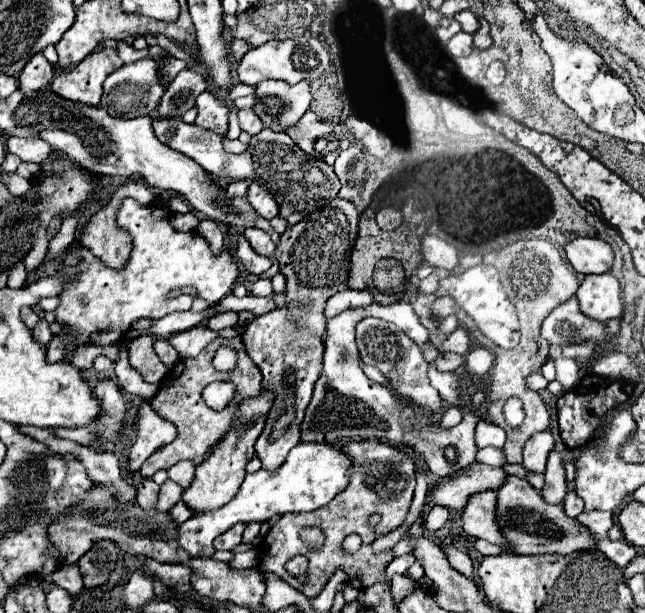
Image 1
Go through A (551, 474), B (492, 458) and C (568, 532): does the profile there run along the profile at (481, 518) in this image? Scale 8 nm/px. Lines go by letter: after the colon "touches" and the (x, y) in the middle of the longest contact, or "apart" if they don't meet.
A: apart
B: apart
C: touches (495, 522)

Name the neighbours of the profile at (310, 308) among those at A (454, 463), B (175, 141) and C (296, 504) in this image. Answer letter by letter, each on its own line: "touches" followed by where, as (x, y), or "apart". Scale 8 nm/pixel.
A: touches (316, 381)
B: touches (311, 212)
C: touches (282, 461)

